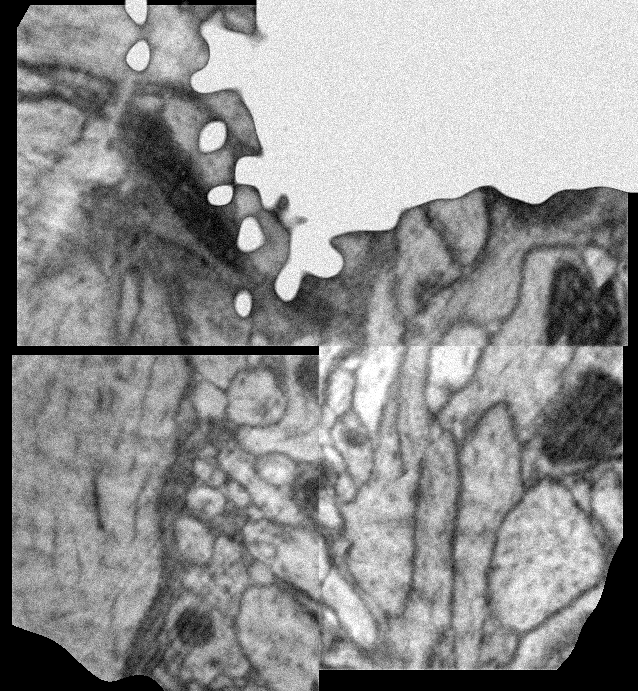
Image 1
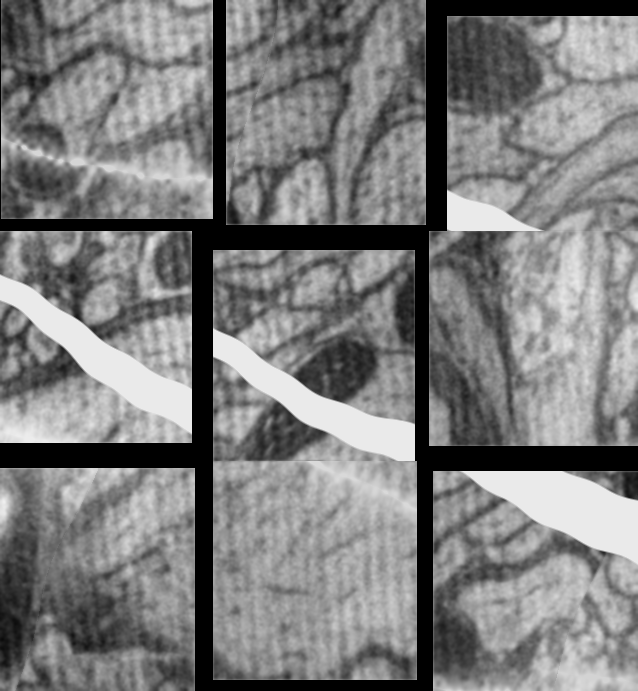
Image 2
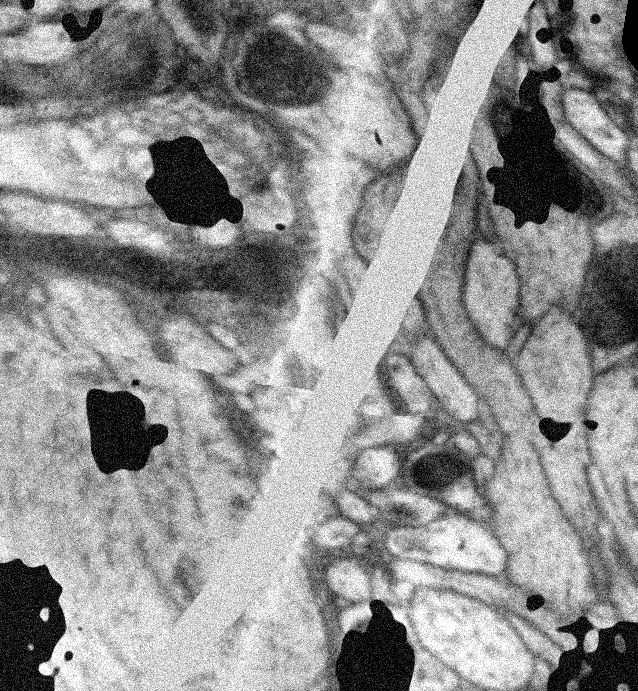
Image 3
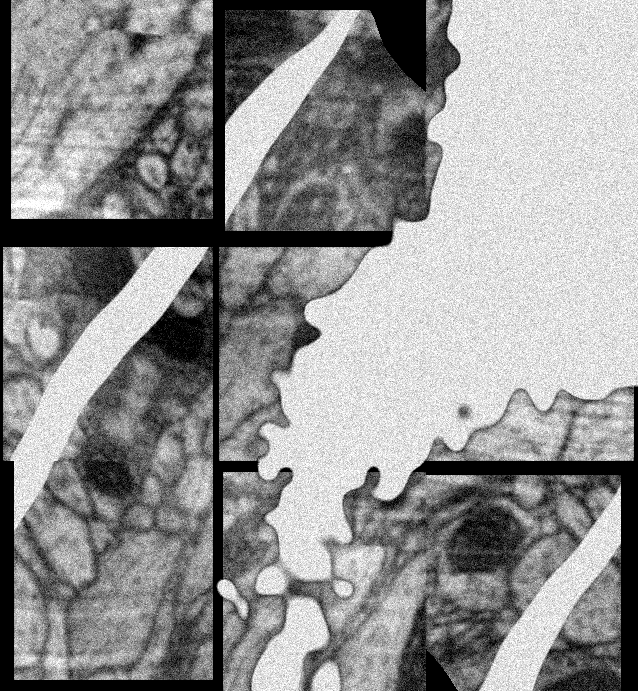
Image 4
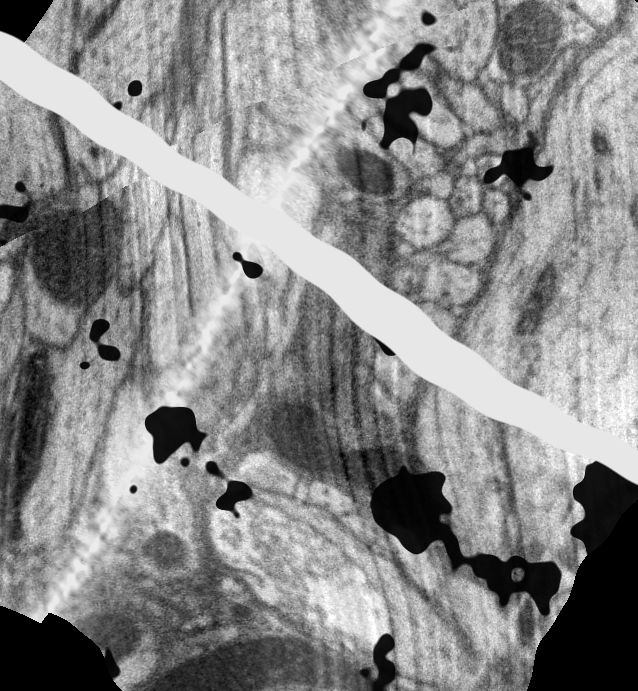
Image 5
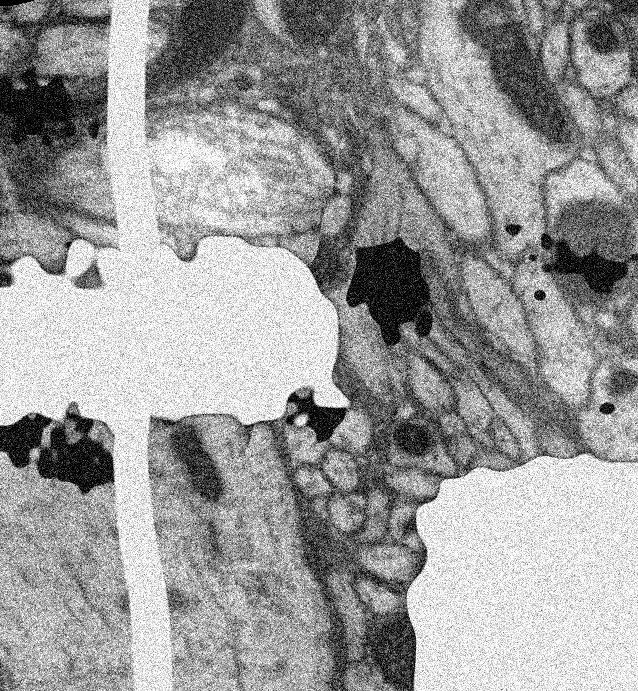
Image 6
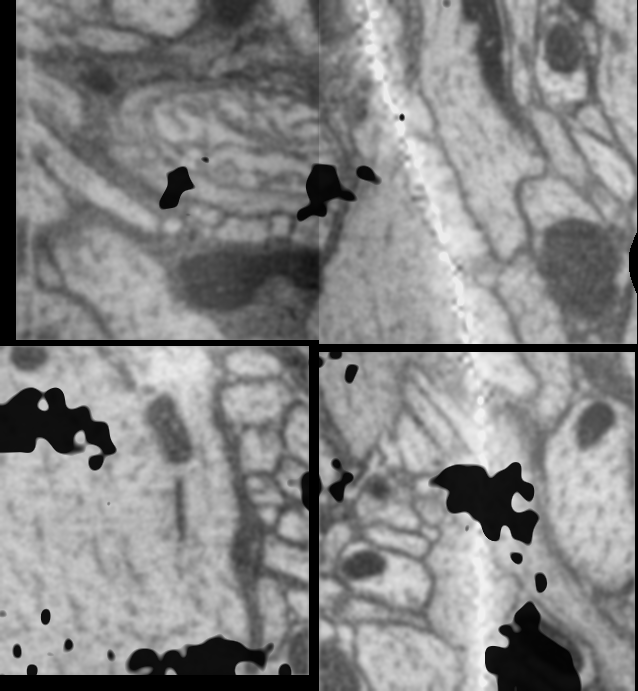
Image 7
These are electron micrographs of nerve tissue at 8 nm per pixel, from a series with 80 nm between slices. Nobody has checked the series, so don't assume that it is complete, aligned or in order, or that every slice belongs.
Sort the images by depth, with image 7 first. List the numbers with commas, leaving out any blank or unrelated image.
7, 6, 5, 4, 3, 2, 1

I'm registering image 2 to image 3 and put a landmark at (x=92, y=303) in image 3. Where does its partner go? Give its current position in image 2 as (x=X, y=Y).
(x=75, y=544)

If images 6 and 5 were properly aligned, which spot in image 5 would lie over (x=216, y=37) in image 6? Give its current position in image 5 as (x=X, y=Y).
(x=226, y=660)

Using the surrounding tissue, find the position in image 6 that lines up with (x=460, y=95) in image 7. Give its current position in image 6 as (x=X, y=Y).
(x=472, y=89)

